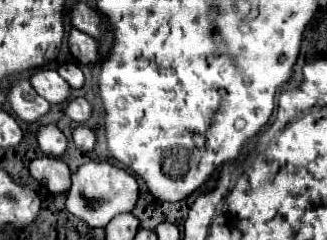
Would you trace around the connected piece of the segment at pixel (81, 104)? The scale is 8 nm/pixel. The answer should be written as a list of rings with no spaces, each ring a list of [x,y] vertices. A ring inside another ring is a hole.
[[[76,97],[76,99],[68,101],[68,105],[64,109],[64,115],[76,123],[84,123],[90,117],[90,113],[92,113],[92,107],[84,97]]]

